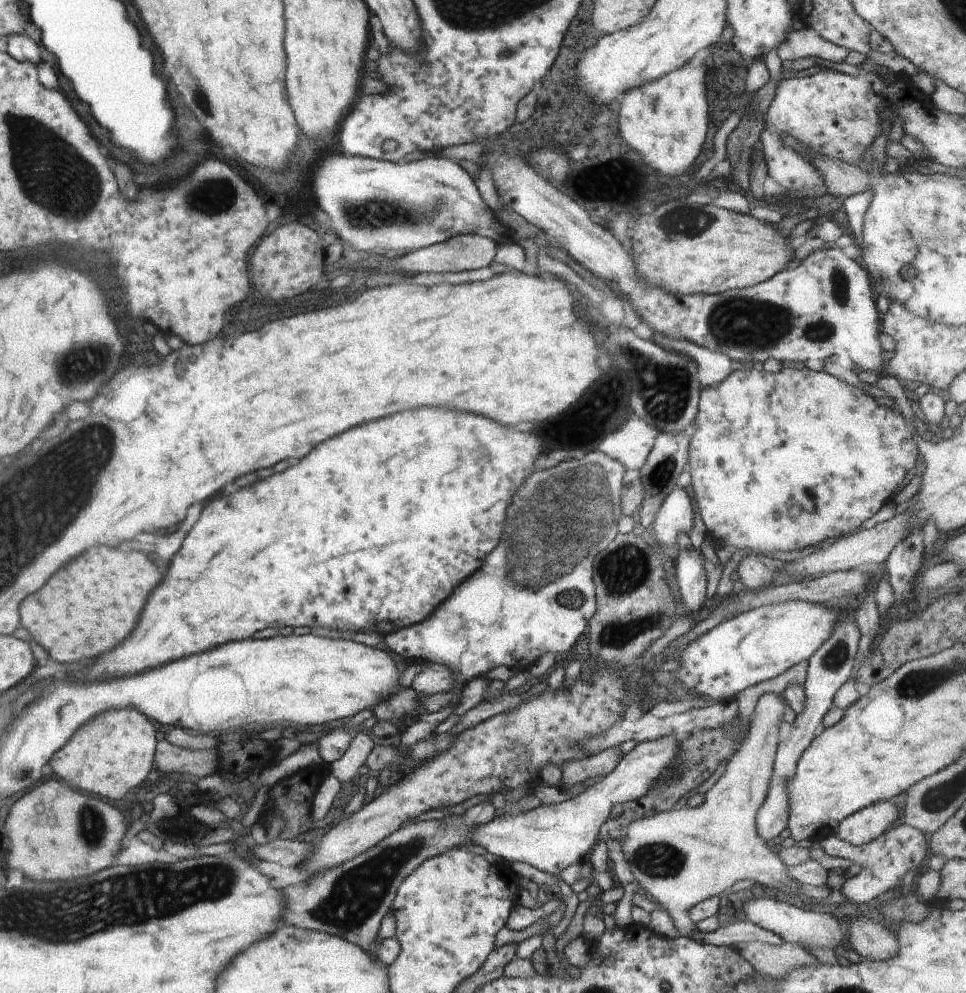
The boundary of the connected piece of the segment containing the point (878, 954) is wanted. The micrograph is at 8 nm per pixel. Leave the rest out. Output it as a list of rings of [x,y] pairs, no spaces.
[[[852,916],[848,918],[848,920],[848,938],[850,938],[850,942],[847,943],[847,946],[860,954],[863,959],[885,961],[886,959],[891,959],[898,954],[899,946],[897,944],[897,938],[895,937],[895,934],[888,929],[888,927],[874,922],[872,919],[866,916]]]

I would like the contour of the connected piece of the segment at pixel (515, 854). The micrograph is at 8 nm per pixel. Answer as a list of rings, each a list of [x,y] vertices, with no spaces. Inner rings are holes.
[[[668,735],[638,743],[600,782],[567,801],[542,804],[524,813],[508,811],[503,817],[496,817],[492,822],[479,826],[473,834],[473,842],[498,858],[527,862],[538,870],[560,875],[565,868],[585,862],[599,842],[600,827],[610,818],[614,805],[632,803],[643,797],[660,773],[670,768],[681,751],[679,742],[674,735]]]

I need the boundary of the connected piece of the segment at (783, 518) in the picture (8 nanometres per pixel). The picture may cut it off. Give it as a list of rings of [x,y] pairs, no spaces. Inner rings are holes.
[[[781,368],[778,374],[770,372],[758,372],[758,370],[739,370],[730,374],[720,386],[716,388],[703,388],[699,394],[700,406],[696,416],[696,432],[691,430],[689,442],[689,461],[692,490],[698,504],[698,510],[706,528],[714,528],[716,536],[732,536],[732,540],[738,540],[742,550],[760,550],[764,555],[772,552],[792,552],[801,550],[806,546],[816,546],[828,538],[838,539],[851,535],[860,529],[868,518],[874,516],[885,503],[889,502],[896,494],[894,490],[900,486],[904,476],[916,466],[919,450],[913,439],[915,432],[912,425],[904,420],[902,413],[893,411],[890,407],[878,406],[872,396],[864,394],[861,386],[848,386],[842,380],[830,376],[824,372],[810,372],[810,369]],[[790,506],[802,508],[800,518],[790,517]]]

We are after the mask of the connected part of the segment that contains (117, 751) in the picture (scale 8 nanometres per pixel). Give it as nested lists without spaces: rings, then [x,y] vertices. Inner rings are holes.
[[[112,709],[102,712],[102,714],[96,716],[96,718],[90,720],[88,723],[84,723],[71,739],[68,740],[66,746],[64,746],[51,760],[50,766],[52,770],[56,772],[58,778],[62,778],[64,782],[68,782],[74,788],[80,790],[86,790],[86,792],[92,792],[101,796],[104,799],[114,798],[114,800],[120,800],[128,790],[140,786],[146,776],[156,769],[155,764],[155,748],[156,730],[154,724],[150,722],[144,713],[141,713],[136,709]]]

